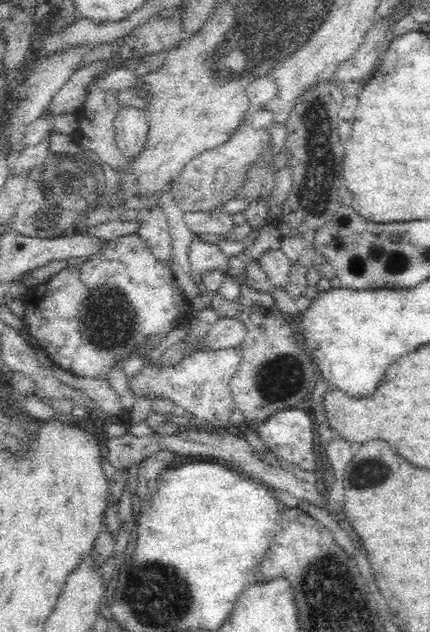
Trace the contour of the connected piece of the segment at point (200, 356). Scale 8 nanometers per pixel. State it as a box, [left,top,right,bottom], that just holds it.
[129,346,243,428]

